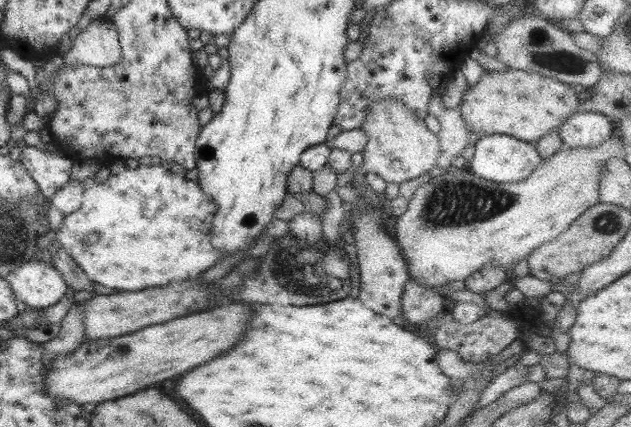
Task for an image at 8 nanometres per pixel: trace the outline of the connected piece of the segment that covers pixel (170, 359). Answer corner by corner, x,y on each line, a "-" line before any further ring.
239,303
215,306
205,313
195,313
141,331
81,343
73,355
63,355
47,367
44,391
53,399
67,399
77,405
105,403
131,395
154,383
181,375
215,355
231,349
247,327
251,307

